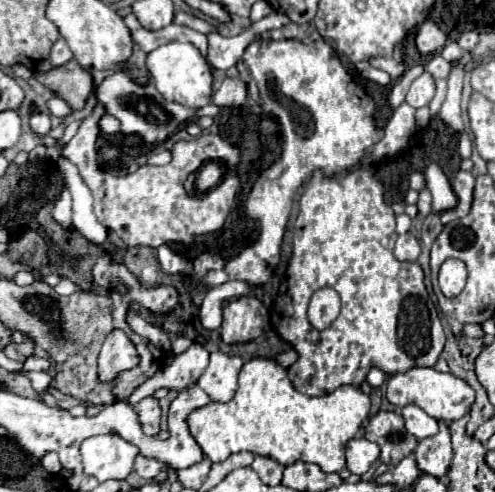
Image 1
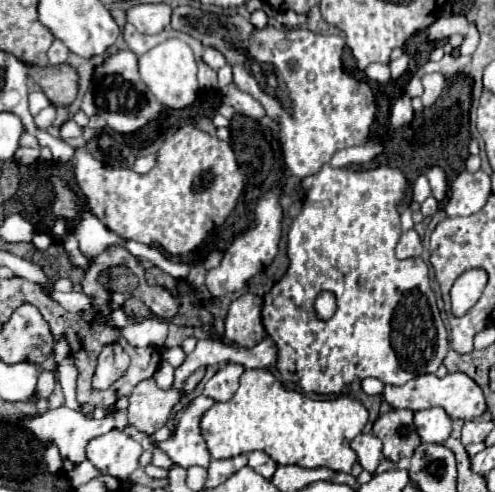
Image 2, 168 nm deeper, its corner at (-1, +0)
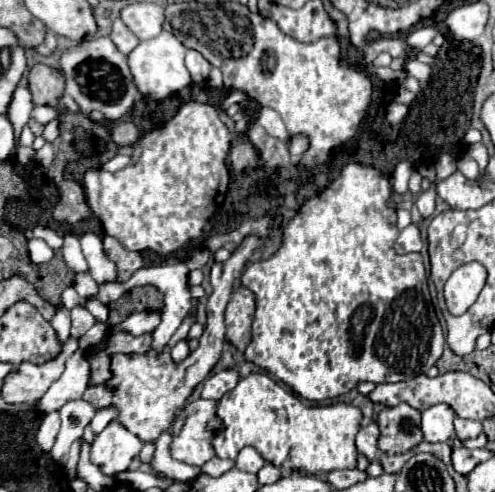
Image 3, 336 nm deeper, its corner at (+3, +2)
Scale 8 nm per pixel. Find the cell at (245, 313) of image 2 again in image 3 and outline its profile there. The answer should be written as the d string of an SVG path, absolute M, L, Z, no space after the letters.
M239 287L225 311L225 325L227 325L227 341L233 343L239 351L245 351L245 347L251 341L251 323L255 315L255 295Z

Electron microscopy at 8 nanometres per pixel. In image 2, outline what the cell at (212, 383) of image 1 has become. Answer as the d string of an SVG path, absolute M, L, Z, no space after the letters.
M227 363L205 383L203 395L211 397L213 401L229 401L239 387L241 373L243 373L243 367L239 363Z

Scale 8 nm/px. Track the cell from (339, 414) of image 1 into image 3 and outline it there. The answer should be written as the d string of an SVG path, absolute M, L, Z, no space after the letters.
M251 373L219 401L217 415L225 423L225 429L213 441L215 453L221 459L235 459L245 445L251 445L275 467L293 467L309 475L357 467L355 435L359 431L361 411L353 405L305 405L267 375Z

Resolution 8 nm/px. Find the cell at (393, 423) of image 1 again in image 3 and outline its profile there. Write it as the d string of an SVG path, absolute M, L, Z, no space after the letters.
M401 403L397 407L383 407L377 417L377 423L381 429L379 449L389 455L407 453L423 441L419 425L421 411L413 409L407 403Z

